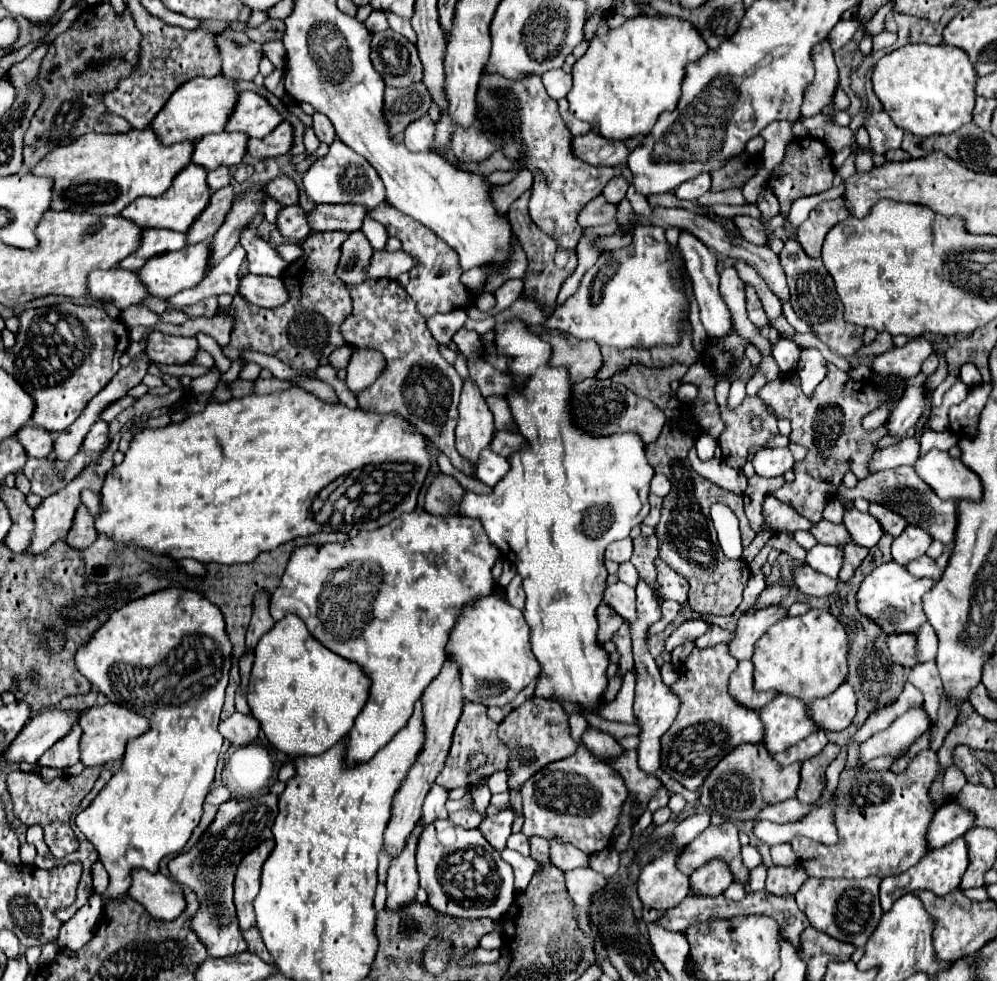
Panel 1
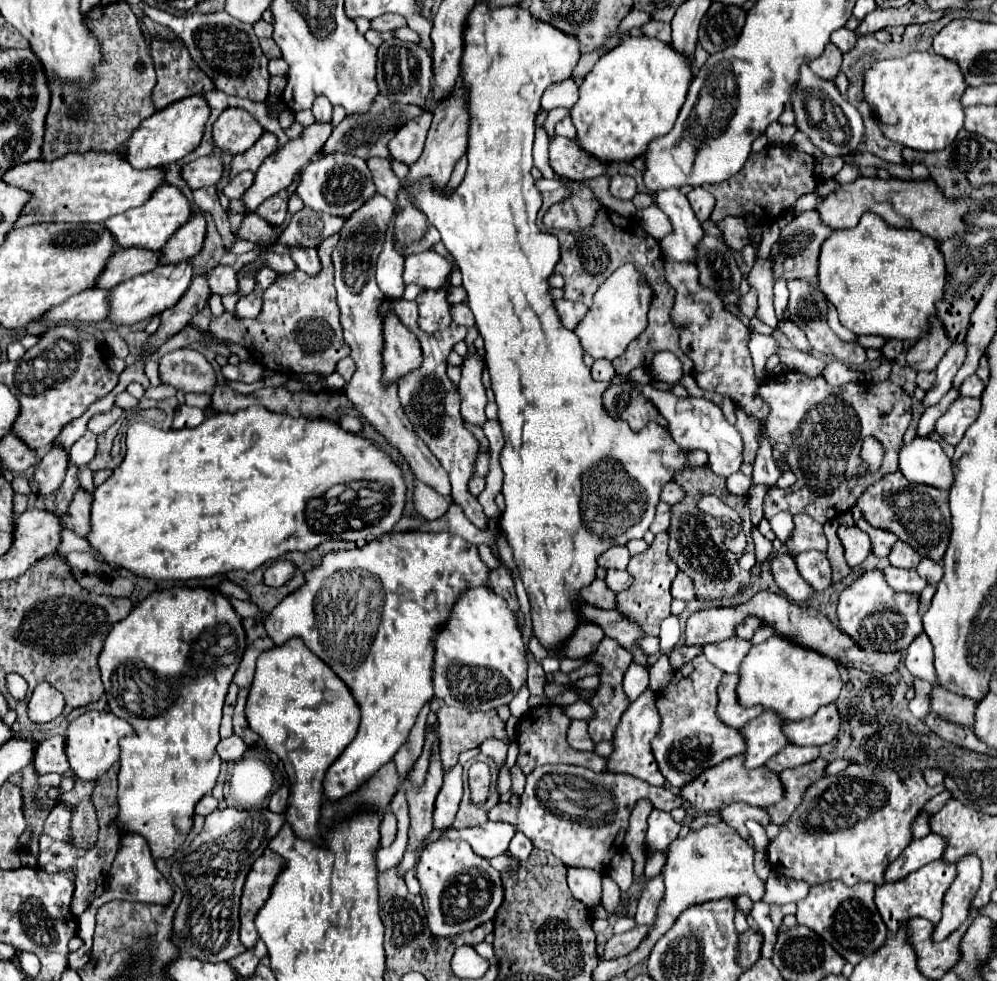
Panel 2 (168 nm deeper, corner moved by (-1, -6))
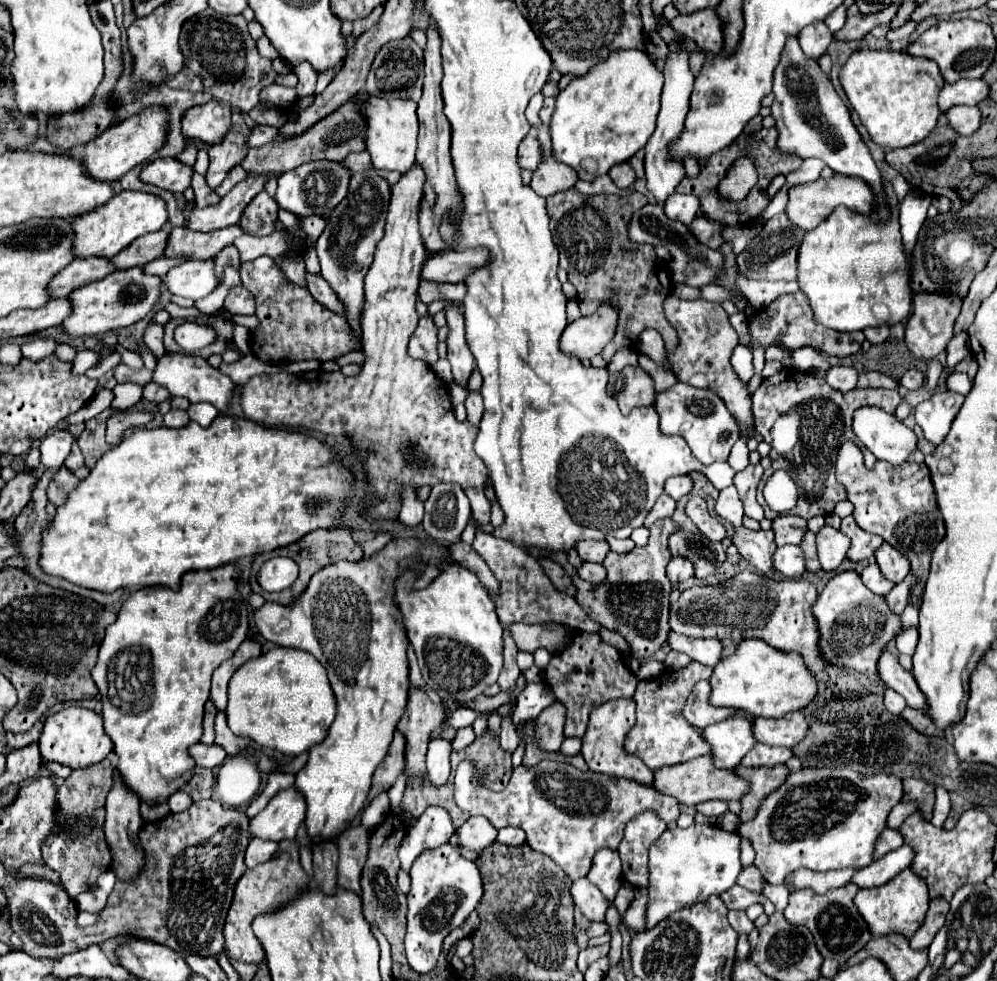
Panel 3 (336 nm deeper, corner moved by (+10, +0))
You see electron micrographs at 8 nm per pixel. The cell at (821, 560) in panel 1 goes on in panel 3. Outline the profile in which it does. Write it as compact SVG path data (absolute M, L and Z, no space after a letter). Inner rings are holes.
M786 545L774 553L774 567L788 579L800 579L806 571L806 557L798 545Z

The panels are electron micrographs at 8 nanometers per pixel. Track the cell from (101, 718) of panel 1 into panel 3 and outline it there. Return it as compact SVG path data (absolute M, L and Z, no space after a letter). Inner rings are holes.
M66 707L56 715L50 715L44 723L42 735L38 739L40 753L46 761L56 761L70 769L84 769L106 759L112 751L112 741L104 733L102 715L84 707Z

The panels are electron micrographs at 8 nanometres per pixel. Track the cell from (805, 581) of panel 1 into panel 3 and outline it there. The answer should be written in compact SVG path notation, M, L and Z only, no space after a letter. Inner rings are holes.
M738 527L734 533L734 545L740 555L760 573L774 571L772 555L776 551L774 533L772 531L750 531L746 527Z

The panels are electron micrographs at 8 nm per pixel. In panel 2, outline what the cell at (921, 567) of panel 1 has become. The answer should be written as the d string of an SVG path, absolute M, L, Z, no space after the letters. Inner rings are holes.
M885 567L885 581L893 591L905 591L911 595L919 595L921 589L925 587L925 581L917 575L915 569L899 569L899 567Z

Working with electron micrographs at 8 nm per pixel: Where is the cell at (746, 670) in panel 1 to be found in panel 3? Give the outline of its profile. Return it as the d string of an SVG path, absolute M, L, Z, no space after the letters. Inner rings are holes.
M698 681L694 691L690 693L690 697L686 701L684 717L696 729L704 729L708 725L720 723L720 721L738 713L738 709L732 709L732 707L714 707L710 703L710 693L712 693L710 681Z

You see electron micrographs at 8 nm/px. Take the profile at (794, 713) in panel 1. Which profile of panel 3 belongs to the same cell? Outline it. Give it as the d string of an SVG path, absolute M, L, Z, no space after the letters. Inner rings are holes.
M734 715L728 721L714 723L702 731L706 741L714 745L714 765L720 769L734 769L742 757L754 747L756 737L752 731L752 719L746 715Z

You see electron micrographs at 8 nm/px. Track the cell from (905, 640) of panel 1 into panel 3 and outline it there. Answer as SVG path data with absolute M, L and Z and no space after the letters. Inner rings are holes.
M742 571L734 579L714 585L714 587L690 587L686 589L680 599L670 607L670 627L674 633L686 635L686 637L714 637L714 639L726 639L730 637L732 641L756 637L766 641L768 645L784 651L796 651L802 655L806 661L806 667L812 673L824 671L828 661L822 657L820 651L820 635L818 635L818 625L812 613L812 605L818 599L816 587L806 581L806 579L772 579L770 575L754 573L754 571Z

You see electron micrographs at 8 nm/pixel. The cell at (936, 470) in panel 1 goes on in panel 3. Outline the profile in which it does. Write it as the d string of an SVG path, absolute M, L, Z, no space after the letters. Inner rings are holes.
M878 407L858 409L854 413L852 429L856 437L876 455L876 459L894 467L904 465L910 453L918 449L914 431Z

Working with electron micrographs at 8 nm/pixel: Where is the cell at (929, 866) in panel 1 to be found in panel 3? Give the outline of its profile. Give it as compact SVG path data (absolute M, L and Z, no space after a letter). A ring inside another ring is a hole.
M910 867L898 873L886 885L872 887L872 889L860 889L854 897L854 903L858 911L862 913L862 917L866 919L866 923L870 925L870 933L874 937L880 937L886 933L904 933L906 937L912 937L914 931L924 923L928 901L930 901L930 893L928 893L926 881L922 881L922 877L916 875Z

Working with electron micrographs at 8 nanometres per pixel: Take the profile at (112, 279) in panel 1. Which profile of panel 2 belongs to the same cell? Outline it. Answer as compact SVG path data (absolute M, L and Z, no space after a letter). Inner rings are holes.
M87 289L79 295L73 295L65 303L53 307L45 315L37 317L39 323L49 327L59 325L63 321L79 321L79 323L97 323L103 321L109 313L107 307L107 291L105 289Z

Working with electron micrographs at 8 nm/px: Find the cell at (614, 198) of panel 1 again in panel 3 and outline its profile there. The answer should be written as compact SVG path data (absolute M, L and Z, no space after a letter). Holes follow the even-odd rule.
M622 163L622 165L614 165L614 169L610 169L610 179L614 181L614 185L616 187L630 187L632 183L634 183L634 179L636 179L636 175L634 175L634 171L626 165L626 163Z

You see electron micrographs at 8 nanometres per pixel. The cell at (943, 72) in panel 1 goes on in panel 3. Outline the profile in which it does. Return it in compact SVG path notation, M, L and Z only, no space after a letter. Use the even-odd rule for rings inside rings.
M854 51L840 71L844 93L870 133L870 139L886 149L910 147L924 141L942 115L936 97L944 87L944 77L934 61L914 57L906 51Z

